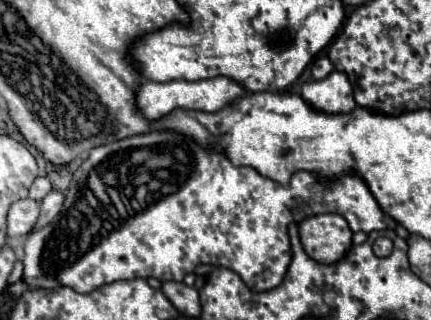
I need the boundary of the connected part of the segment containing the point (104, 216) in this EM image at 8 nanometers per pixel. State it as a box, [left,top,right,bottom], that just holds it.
[23,133,397,293]

